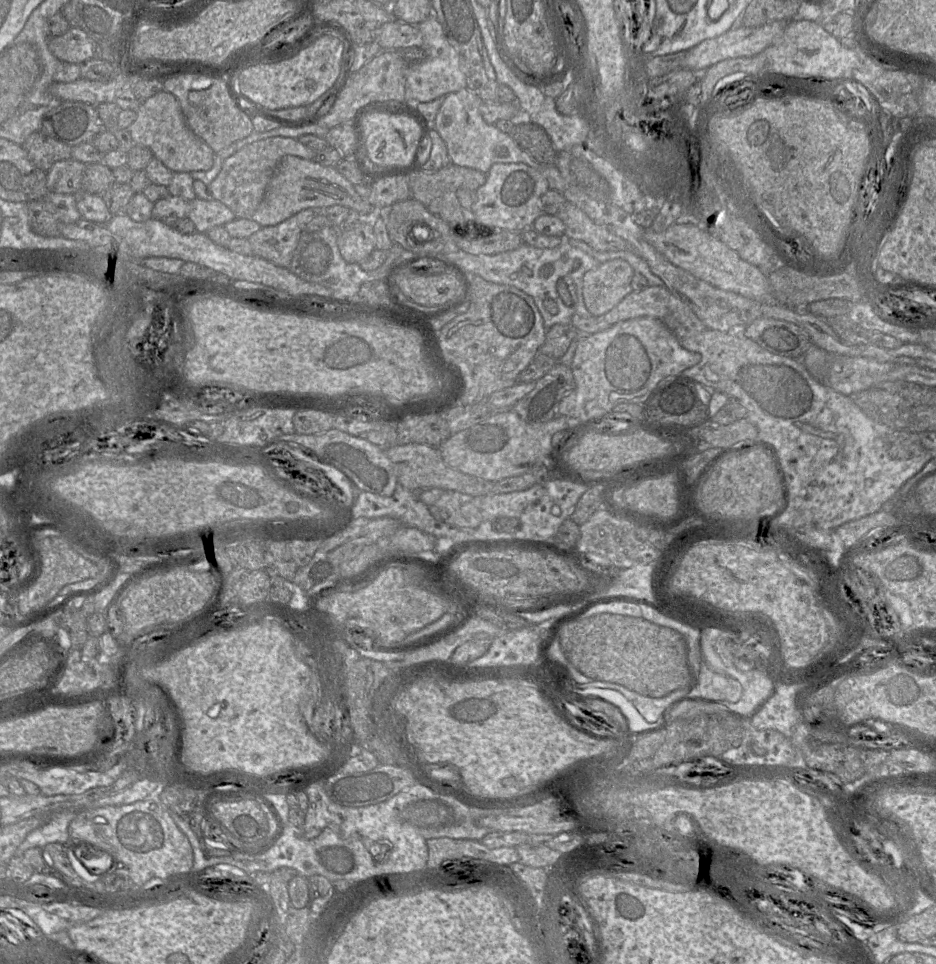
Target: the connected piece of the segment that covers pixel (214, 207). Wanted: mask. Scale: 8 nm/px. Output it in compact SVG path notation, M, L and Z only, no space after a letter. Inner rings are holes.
M196 197L189 203L188 218L194 223L196 231L207 233L216 226L236 219L233 211L218 200L203 200Z

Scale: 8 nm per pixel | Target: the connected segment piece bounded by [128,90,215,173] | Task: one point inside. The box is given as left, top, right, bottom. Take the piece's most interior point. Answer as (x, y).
(160, 125)

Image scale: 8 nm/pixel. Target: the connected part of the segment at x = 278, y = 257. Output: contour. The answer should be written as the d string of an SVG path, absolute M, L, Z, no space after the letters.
M305 209L277 225L261 227L248 238L253 254L289 268L300 235L315 214L313 209Z

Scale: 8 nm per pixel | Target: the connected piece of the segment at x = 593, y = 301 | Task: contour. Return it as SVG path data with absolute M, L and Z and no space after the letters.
M622 259L601 263L583 276L582 294L585 306L592 316L601 316L614 308L631 293L634 275L631 265Z

